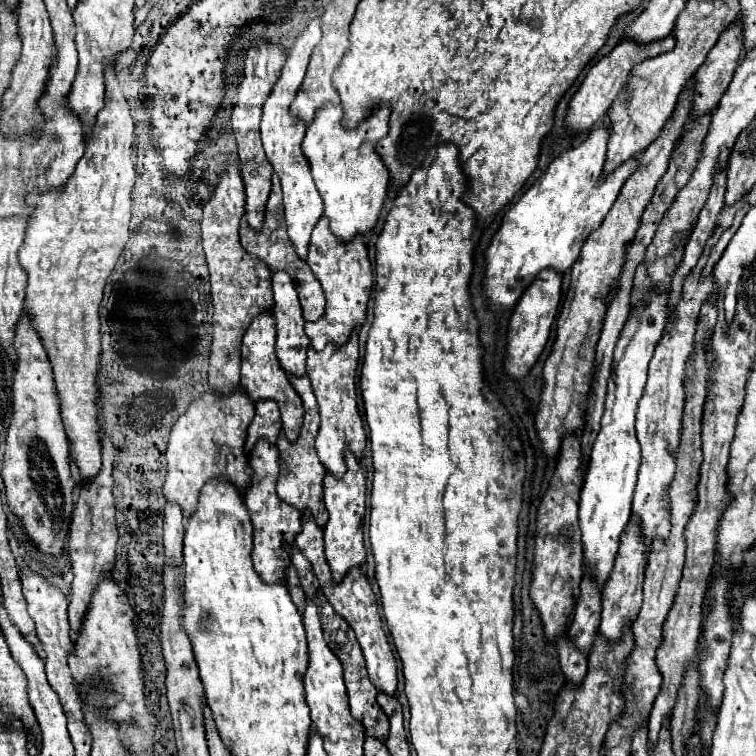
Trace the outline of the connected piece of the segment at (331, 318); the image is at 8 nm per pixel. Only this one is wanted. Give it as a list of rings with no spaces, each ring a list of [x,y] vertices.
[[[322,218],[312,232],[306,262],[326,294],[326,312],[318,322],[306,322],[306,336],[310,338],[312,348],[318,352],[324,350],[326,344],[334,344],[336,348],[340,348],[348,342],[348,336],[366,322],[366,308],[374,286],[374,278],[364,240],[362,236],[356,236],[356,240],[340,244],[328,228],[328,220]]]

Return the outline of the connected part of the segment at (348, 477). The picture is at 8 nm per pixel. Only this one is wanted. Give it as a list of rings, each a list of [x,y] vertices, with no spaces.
[[[346,450],[346,466],[348,472],[342,478],[326,476],[324,478],[324,504],[328,510],[328,524],[324,528],[324,544],[326,544],[326,560],[332,570],[332,578],[340,582],[354,566],[362,566],[366,562],[366,550],[362,542],[362,518],[366,512],[366,478],[360,462],[352,452]]]

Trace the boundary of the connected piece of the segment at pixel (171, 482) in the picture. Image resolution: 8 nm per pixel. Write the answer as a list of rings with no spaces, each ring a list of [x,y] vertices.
[[[238,388],[230,396],[206,392],[200,400],[192,402],[188,410],[172,426],[166,448],[168,474],[162,486],[162,494],[166,496],[168,502],[180,504],[184,518],[190,518],[196,512],[198,494],[202,486],[212,478],[228,480],[230,484],[236,486],[240,494],[248,490],[252,468],[248,466],[248,458],[244,454],[244,442],[252,418],[254,418],[254,404]]]

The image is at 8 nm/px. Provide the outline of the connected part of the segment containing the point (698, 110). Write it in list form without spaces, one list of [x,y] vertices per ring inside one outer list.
[[[734,20],[732,28],[728,28],[728,32],[720,36],[716,48],[712,48],[712,52],[708,54],[708,60],[696,70],[692,120],[700,114],[714,110],[720,102],[720,96],[722,92],[726,92],[732,80],[732,72],[738,66],[740,54],[744,52],[742,42],[744,40],[740,36],[740,24],[736,24]]]

